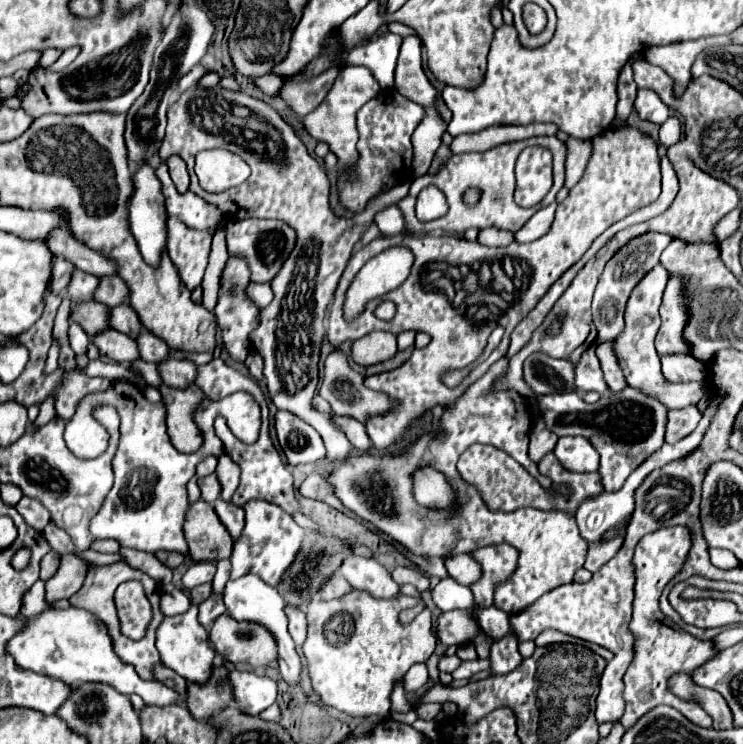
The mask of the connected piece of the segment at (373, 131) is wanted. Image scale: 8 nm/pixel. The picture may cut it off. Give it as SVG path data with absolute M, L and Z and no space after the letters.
M391 90L387 94L379 94L377 98L369 100L359 112L357 112L357 152L359 158L355 162L355 178L349 178L347 174L337 176L337 192L339 202L345 210L351 212L363 212L367 202L385 190L405 182L413 176L413 144L411 134L415 132L417 124L421 122L425 110L411 102L409 98L401 96L397 90Z

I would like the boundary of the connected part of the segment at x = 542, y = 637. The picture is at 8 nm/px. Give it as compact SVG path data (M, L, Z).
M545 630L537 636L535 644L537 646L545 646L545 644L557 644L557 642L575 642L575 638L563 634L563 632L557 632L557 630Z

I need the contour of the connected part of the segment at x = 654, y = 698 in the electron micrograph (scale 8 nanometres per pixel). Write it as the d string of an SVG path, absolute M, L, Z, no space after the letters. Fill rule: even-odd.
M671 526L671 528L659 528L653 534L647 534L639 540L635 550L635 602L633 602L633 620L631 620L631 632L637 636L635 642L635 658L625 674L625 714L621 716L621 724L625 728L631 728L645 712L653 710L659 704L673 706L679 710L687 720L693 720L693 724L709 728L711 716L701 708L701 704L693 700L683 700L671 694L669 690L669 678L677 672L693 674L701 664L711 660L719 650L713 648L713 642L699 640L691 636L689 632L681 630L677 624L673 624L659 608L659 596L667 582L683 570L683 564L687 560L687 554L691 550L691 534L685 526Z

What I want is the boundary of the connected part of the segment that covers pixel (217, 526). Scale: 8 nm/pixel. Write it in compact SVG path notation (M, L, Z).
M205 500L191 504L185 520L185 538L195 562L217 562L231 558L233 538L213 512L213 506Z

